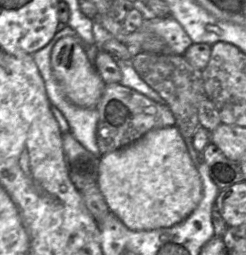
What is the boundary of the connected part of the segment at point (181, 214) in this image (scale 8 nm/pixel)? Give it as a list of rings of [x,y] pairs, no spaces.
[[[177,126],[156,128],[124,148],[100,156],[97,185],[111,213],[135,231],[172,227],[185,220],[203,196],[202,180]]]

